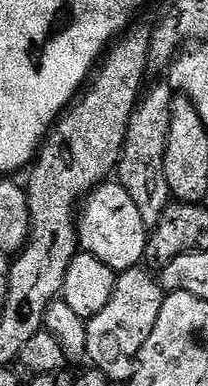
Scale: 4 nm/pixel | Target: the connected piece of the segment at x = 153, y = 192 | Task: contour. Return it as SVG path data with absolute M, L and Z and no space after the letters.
M165 81L153 86L148 94L146 92L140 98L129 120L120 163L115 170L117 183L131 196L131 201L138 208L140 219L143 220L147 229L158 225L169 201L168 186L163 184L164 157L174 99L174 90Z

